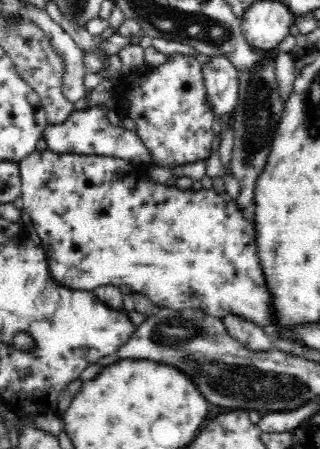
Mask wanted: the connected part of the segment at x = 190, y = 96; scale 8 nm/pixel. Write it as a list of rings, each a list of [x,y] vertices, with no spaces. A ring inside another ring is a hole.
[[[174,52],[166,54],[166,61],[158,66],[152,66],[143,74],[121,74],[118,76],[118,86],[113,91],[116,114],[130,118],[136,124],[135,133],[149,150],[151,159],[148,167],[176,167],[206,161],[212,152],[211,144],[215,135],[212,131],[215,118],[213,110],[207,102],[207,90],[204,86],[203,64],[194,56]]]

